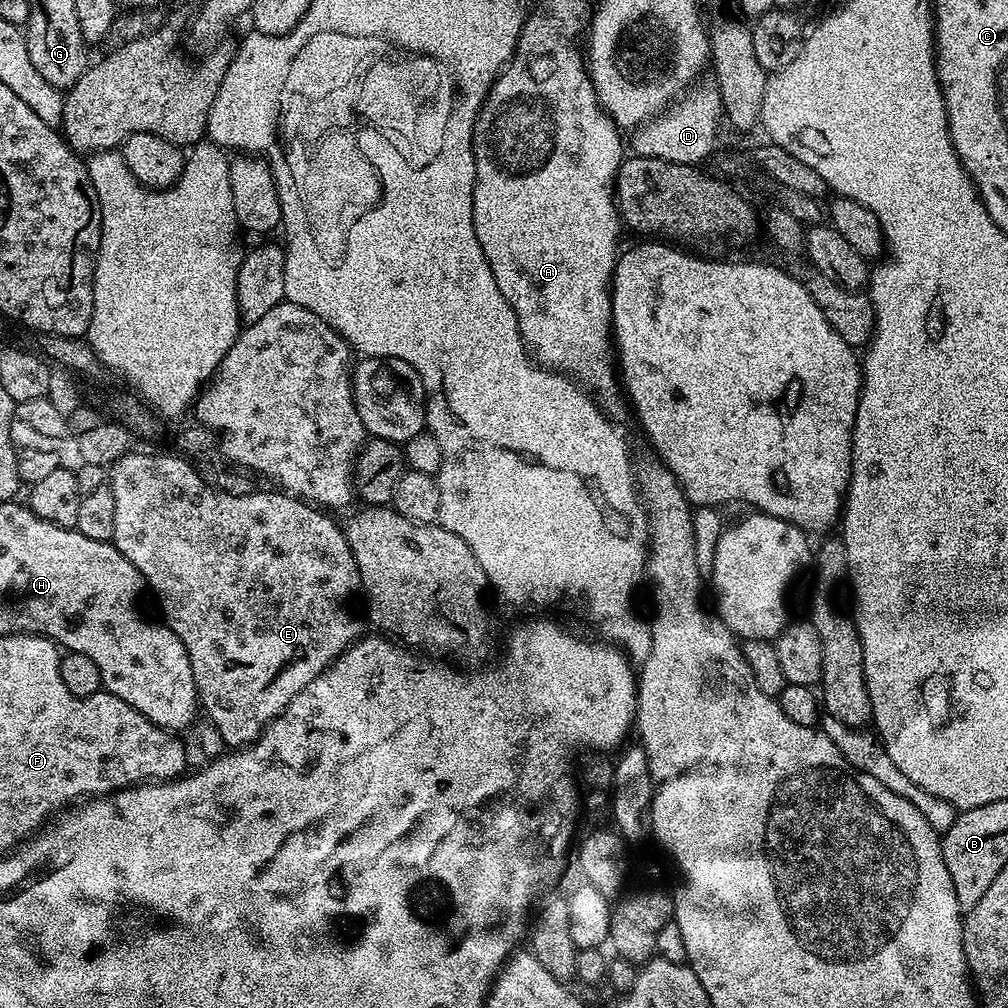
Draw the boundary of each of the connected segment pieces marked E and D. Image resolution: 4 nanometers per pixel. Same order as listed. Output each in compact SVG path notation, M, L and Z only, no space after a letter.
M133 450L126 453L122 457L118 457L116 462L111 465L110 475L107 477L106 483L111 488L114 494L114 534L112 535L111 543L116 545L118 551L129 560L136 569L144 575L145 585L156 595L156 600L160 603L159 615L162 617L163 623L167 624L170 630L174 630L174 634L178 634L178 638L182 638L182 646L186 646L186 654L190 658L190 670L194 670L194 682L196 683L196 694L198 697L199 707L204 712L210 723L218 730L218 734L222 734L225 745L229 749L239 750L245 746L250 746L259 738L260 733L268 723L273 720L278 714L282 714L282 710L286 710L286 706L300 693L306 690L306 686L310 686L310 682L326 671L326 669L335 662L338 657L342 655L345 650L357 640L361 639L362 631L360 632L360 620L362 624L362 616L356 613L356 608L352 605L352 595L357 595L360 588L360 575L358 574L358 566L354 562L354 554L350 554L350 546L344 537L343 527L338 523L335 524L331 520L327 511L321 510L319 507L313 506L297 497L288 495L283 490L271 490L272 492L248 492L245 496L235 496L232 492L215 492L202 477L196 473L196 468L191 459L185 458L180 454L173 454L174 456L155 456L152 452L140 452L140 450Z
M716 90L711 91L696 92L685 104L677 103L669 110L639 125L631 133L631 151L637 156L649 156L675 164L703 165L703 160L716 148L716 127L719 126L720 120L722 124L720 93Z

